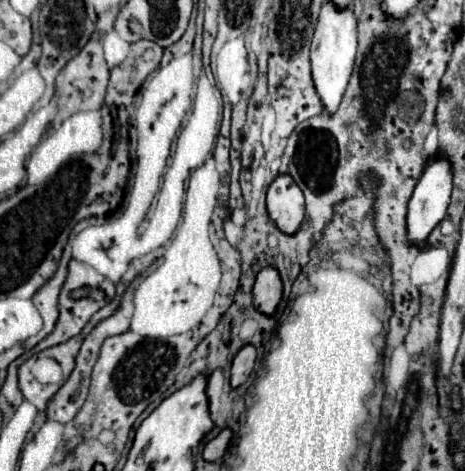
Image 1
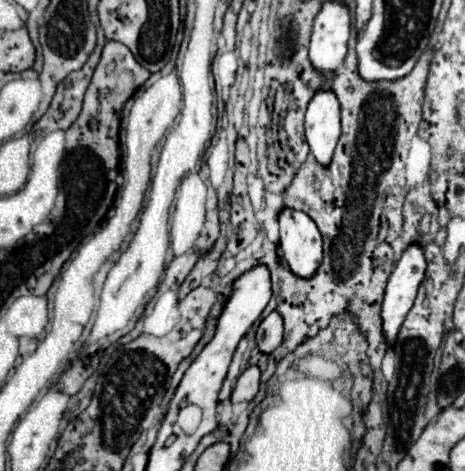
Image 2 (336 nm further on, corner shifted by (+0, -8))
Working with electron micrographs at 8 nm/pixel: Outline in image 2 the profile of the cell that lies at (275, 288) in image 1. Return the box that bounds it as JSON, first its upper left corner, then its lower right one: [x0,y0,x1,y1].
[257,310,283,352]

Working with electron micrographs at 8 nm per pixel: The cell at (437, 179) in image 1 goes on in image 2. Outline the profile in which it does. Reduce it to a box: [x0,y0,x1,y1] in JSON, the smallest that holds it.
[381,242,427,342]

